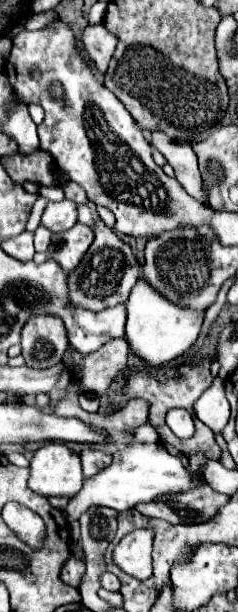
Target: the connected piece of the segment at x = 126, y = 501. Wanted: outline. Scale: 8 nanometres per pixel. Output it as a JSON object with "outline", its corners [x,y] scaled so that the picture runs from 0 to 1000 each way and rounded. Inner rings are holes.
{"outline":[[[567,722],[550,729],[525,729],[517,735],[492,735],[450,765],[433,765],[416,775],[382,778],[349,788],[349,797],[332,801],[332,807],[290,814],[290,824],[273,827],[273,840],[290,850],[324,850],[382,827],[450,827],[492,837],[517,837],[517,833],[567,830],[567,824],[584,824],[584,820],[651,817],[651,810],[777,804],[794,797],[819,797],[845,791],[861,791],[853,778],[794,775],[761,761],[761,752],[718,745],[668,722],[651,722],[651,725]]]}

